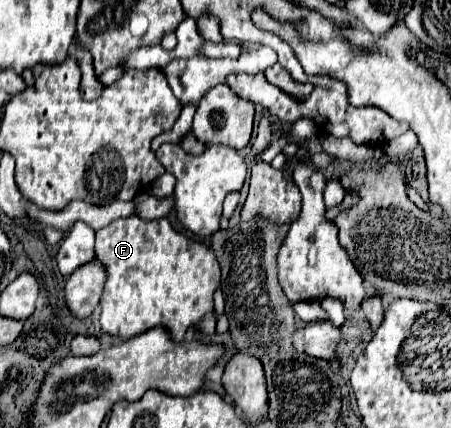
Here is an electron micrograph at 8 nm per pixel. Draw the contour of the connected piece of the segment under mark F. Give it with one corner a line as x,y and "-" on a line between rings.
129,216
111,222
109,226
97,230
95,258
107,270
107,282
101,294
101,328
111,336
129,340
145,330
163,326
169,330
169,336
175,342
181,342
185,338
185,332
191,326
197,326
203,316
213,310
213,292
221,280
215,254
203,242
175,232
167,218
145,222
139,216

